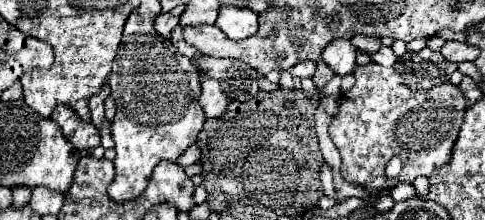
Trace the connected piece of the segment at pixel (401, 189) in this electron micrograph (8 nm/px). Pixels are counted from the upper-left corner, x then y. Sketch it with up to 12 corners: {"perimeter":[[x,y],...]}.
{"perimeter":[[399,182],[391,190],[395,202],[413,197],[414,188],[410,183]]}

